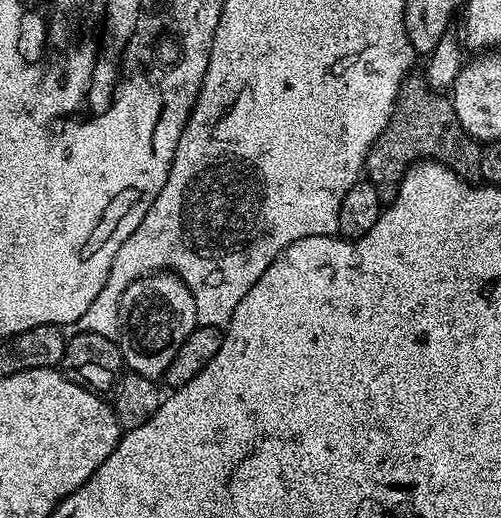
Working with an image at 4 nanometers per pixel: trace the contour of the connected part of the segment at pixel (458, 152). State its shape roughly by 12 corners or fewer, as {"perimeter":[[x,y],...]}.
{"perimeter":[[410,74],[365,160],[392,201],[418,161],[480,184],[482,144]]}

